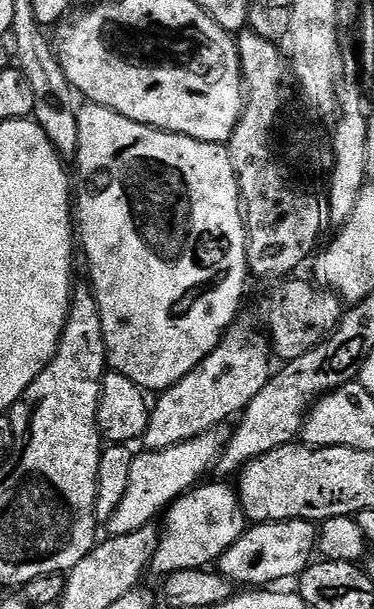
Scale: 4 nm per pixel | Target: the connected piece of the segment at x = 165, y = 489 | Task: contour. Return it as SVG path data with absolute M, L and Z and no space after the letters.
M215 429L200 433L200 437L192 437L192 441L184 441L168 449L146 449L143 450L143 455L135 454L132 461L132 478L128 481L128 493L124 493L124 501L120 501L114 516L104 524L105 530L110 535L127 535L136 533L136 529L151 526L174 500L186 494L191 487L199 486L207 478L206 470L209 467L211 470L217 464L226 448L227 438L225 430Z

